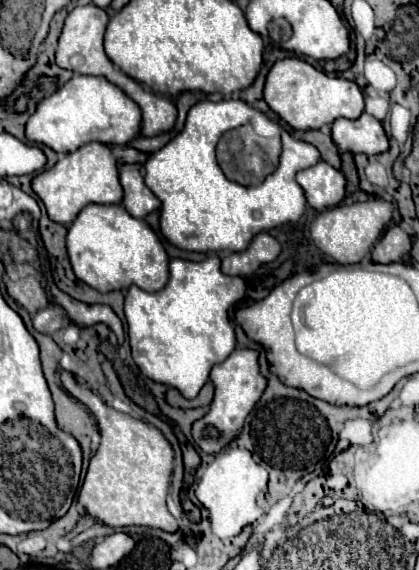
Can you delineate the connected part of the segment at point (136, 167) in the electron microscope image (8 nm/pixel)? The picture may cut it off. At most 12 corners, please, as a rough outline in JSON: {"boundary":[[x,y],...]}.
{"boundary":[[118,164],[124,208],[136,216],[160,208],[140,164]]}

